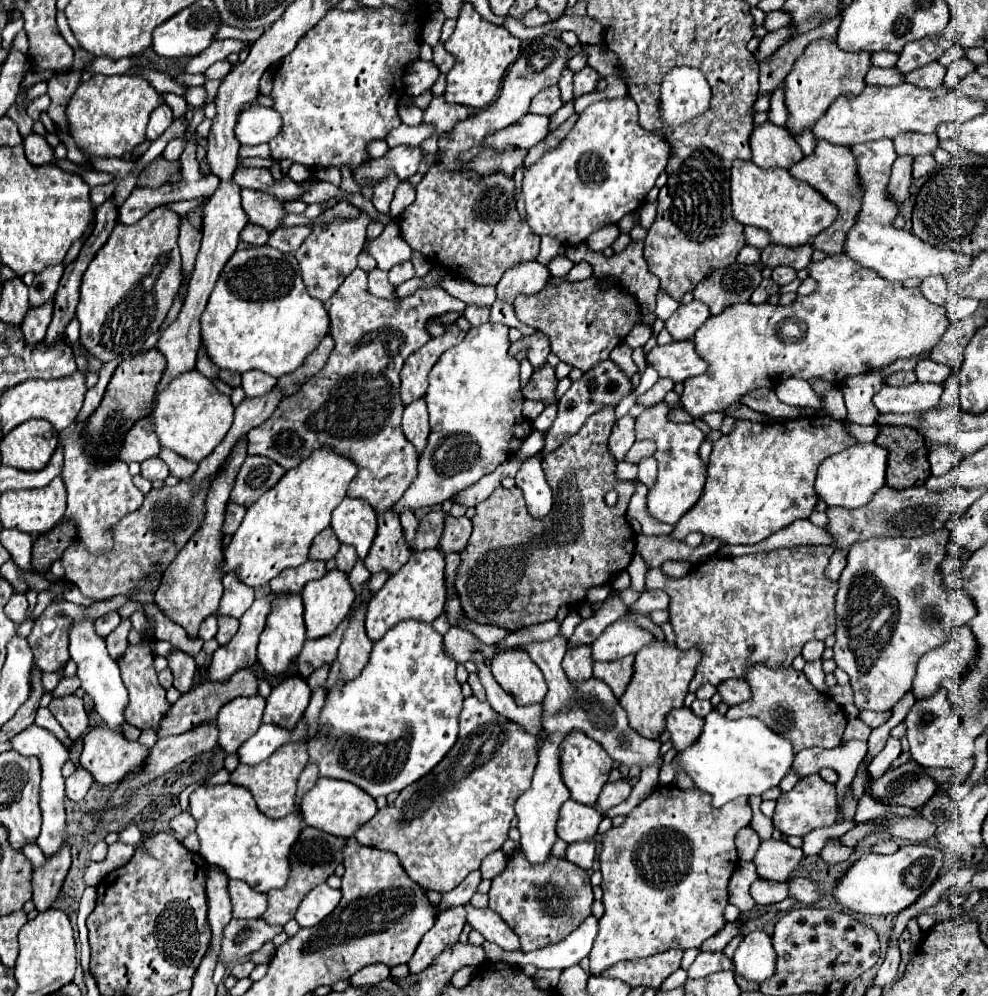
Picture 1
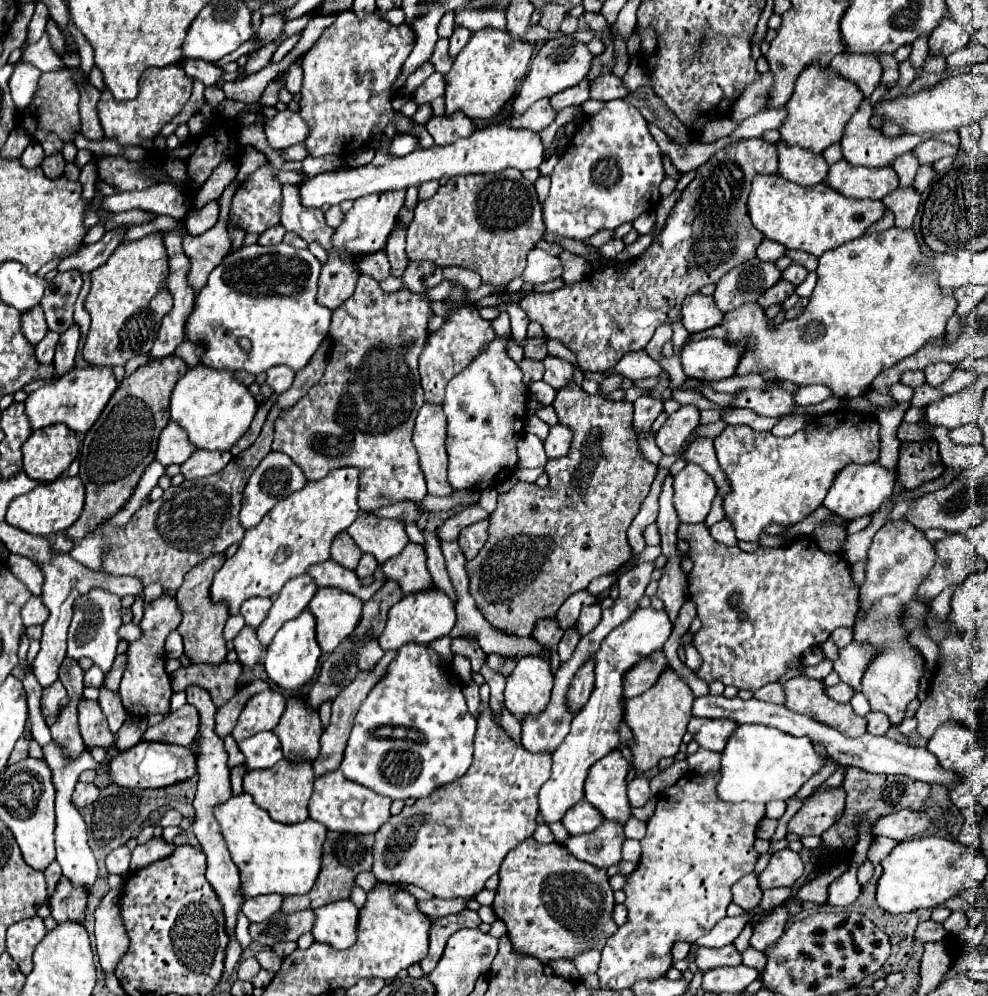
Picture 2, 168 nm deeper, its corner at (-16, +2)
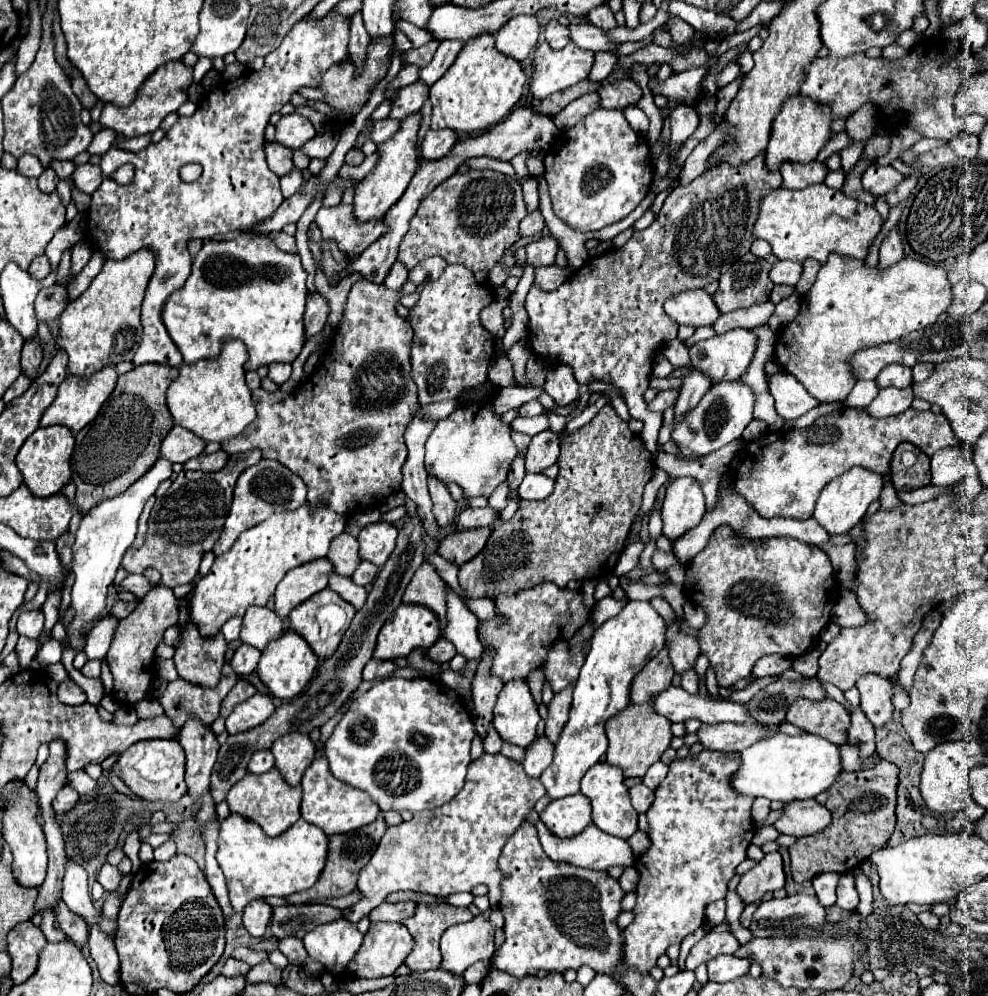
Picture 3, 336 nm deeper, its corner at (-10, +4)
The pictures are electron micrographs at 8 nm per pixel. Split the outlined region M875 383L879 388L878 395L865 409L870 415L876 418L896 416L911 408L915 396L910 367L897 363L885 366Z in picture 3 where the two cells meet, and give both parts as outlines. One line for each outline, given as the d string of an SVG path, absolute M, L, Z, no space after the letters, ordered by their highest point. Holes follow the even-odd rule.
M890 364L885 366L878 377L875 378L875 383L879 389L896 387L906 388L913 385L912 369L903 364Z
M912 385L906 388L889 387L879 389L875 400L865 410L876 418L896 416L911 408L914 397Z

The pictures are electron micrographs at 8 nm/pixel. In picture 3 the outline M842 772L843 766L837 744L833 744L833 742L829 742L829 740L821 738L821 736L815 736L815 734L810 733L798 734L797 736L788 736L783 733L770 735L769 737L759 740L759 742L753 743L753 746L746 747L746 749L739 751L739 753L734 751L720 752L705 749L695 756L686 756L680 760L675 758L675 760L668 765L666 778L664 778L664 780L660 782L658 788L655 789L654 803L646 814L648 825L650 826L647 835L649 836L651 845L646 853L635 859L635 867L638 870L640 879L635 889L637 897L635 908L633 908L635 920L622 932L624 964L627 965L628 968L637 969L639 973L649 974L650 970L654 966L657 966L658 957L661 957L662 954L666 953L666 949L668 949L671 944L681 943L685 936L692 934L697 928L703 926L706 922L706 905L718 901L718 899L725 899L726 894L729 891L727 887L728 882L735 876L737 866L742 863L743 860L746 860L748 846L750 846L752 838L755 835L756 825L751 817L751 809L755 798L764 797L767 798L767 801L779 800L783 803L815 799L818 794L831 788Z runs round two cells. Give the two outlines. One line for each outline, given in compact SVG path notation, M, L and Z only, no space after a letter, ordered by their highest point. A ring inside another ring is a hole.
M810 733L770 735L739 751L739 761L738 771L731 777L735 793L783 803L817 798L818 794L831 788L843 772L837 744Z
M702 750L695 756L675 758L668 765L666 778L655 789L655 800L646 814L651 845L646 853L635 859L640 879L636 886L635 920L623 934L623 959L628 968L649 974L657 966L658 957L666 953L671 944L681 943L706 922L706 905L725 899L728 882L735 876L737 866L746 860L748 846L755 835L756 825L751 817L754 797L735 793L731 777L738 771L739 753Z

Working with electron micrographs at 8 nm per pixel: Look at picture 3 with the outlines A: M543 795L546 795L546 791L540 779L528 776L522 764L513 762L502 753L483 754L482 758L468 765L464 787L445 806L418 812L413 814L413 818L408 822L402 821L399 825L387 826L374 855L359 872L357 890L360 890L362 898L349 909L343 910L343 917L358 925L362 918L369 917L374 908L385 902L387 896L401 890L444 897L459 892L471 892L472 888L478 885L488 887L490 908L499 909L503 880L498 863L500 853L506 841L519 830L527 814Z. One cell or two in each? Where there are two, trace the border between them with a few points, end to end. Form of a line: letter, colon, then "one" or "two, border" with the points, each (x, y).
A: one

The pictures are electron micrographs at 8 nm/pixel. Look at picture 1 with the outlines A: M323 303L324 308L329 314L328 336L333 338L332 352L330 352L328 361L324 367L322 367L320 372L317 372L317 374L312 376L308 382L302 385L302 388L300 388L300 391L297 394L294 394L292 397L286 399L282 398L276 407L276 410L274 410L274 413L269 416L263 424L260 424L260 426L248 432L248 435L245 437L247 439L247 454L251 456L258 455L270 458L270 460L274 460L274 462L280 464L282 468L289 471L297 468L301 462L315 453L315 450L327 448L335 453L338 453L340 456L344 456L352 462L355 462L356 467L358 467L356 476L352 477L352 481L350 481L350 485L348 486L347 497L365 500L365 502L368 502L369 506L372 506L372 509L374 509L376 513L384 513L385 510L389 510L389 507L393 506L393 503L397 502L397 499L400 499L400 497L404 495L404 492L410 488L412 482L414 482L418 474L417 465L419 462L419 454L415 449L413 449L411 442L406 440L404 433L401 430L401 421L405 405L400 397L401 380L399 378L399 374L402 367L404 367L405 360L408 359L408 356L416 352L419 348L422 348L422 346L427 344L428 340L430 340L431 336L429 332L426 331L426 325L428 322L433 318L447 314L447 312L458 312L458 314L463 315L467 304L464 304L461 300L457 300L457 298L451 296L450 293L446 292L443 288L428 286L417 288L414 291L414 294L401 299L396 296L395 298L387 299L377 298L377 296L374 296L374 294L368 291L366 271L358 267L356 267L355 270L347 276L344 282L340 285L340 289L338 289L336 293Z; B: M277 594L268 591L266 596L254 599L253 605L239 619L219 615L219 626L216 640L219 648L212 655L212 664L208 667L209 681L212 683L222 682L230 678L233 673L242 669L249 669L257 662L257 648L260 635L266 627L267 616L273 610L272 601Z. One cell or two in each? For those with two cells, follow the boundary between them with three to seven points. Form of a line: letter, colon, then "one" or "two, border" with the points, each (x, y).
A: one
B: two, border (239, 619), (235, 634), (224, 645), (219, 646)

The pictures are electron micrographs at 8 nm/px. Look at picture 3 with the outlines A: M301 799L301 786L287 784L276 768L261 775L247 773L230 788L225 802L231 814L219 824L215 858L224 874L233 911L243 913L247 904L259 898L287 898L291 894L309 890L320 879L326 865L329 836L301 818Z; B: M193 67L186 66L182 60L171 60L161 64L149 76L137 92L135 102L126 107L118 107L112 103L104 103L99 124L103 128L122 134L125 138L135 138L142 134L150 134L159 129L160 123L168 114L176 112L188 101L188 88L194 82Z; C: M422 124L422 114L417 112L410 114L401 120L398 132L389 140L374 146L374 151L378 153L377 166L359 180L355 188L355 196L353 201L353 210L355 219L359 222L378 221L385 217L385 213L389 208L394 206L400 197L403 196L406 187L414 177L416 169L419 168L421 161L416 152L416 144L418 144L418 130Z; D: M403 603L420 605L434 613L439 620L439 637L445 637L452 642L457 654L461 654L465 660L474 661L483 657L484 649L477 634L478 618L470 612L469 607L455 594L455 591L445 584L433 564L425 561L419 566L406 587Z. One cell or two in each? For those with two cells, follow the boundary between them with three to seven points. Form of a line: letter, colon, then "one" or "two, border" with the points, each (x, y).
A: two, border (231, 813), (238, 813), (249, 819), (272, 837), (289, 828), (300, 818)
B: one
C: one
D: two, border (448, 587), (446, 589), (446, 622), (445, 628), (442, 631), (443, 636)

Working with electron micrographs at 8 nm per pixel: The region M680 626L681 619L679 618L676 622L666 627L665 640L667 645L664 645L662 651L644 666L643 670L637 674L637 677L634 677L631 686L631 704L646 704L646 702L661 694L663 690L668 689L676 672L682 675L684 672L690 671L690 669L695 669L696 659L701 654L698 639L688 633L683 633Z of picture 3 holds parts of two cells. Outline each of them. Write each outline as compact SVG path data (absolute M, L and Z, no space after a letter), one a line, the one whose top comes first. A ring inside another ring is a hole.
M681 619L668 625L665 630L665 640L669 649L671 665L675 673L682 675L690 669L695 669L699 658L700 645L698 639L680 630Z
M664 645L662 651L644 666L643 670L637 674L637 677L634 677L631 686L631 704L641 705L653 700L653 698L661 694L663 690L668 689L674 674L675 671L673 665L671 665L669 649L667 645Z

